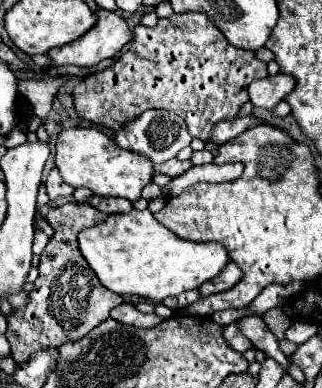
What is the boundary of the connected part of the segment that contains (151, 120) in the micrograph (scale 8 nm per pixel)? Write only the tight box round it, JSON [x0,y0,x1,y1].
[116,109,192,163]

